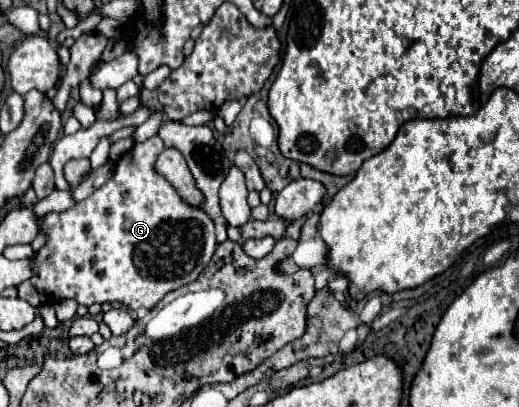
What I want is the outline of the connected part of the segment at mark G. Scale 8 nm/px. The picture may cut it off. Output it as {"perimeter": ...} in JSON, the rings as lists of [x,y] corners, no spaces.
{"perimeter":[[[158,135],[136,143],[116,161],[112,177],[90,197],[68,211],[46,213],[42,217],[40,229],[48,241],[32,257],[32,277],[18,285],[20,299],[28,301],[32,307],[74,299],[86,307],[108,301],[122,303],[134,311],[140,307],[152,309],[168,291],[192,283],[204,271],[218,245],[214,237],[214,221],[202,209],[190,207],[178,195],[176,187],[154,169],[162,149],[164,143]]]}

